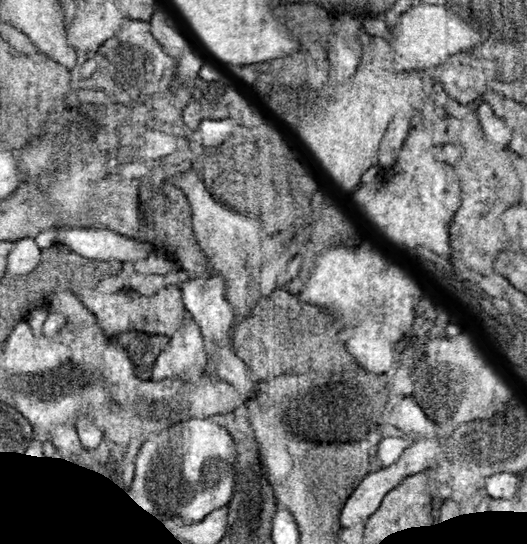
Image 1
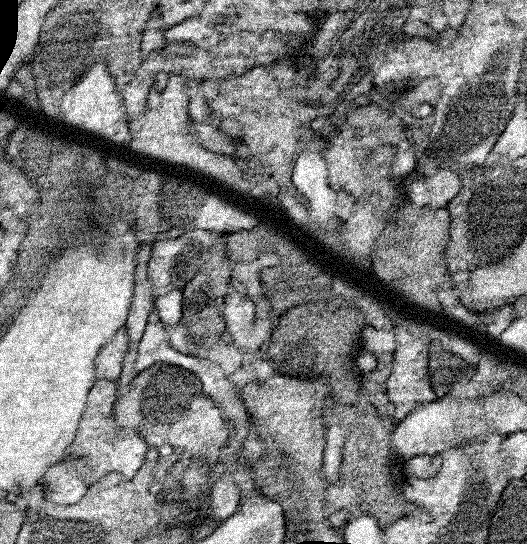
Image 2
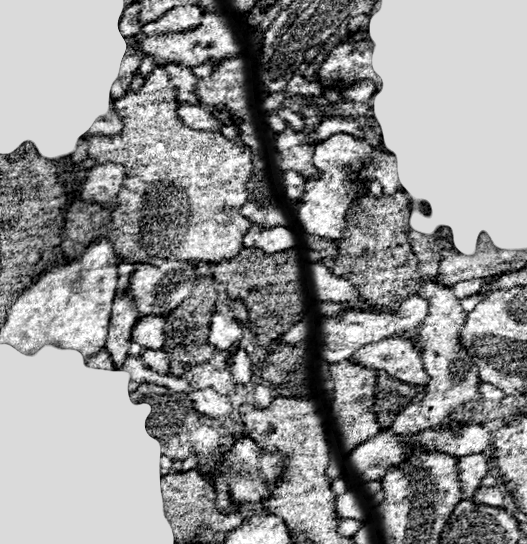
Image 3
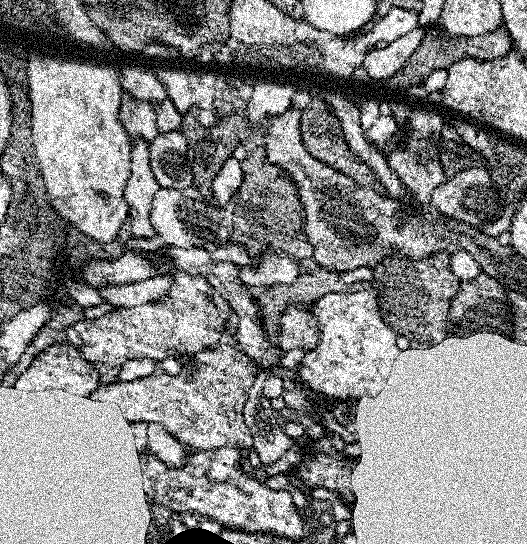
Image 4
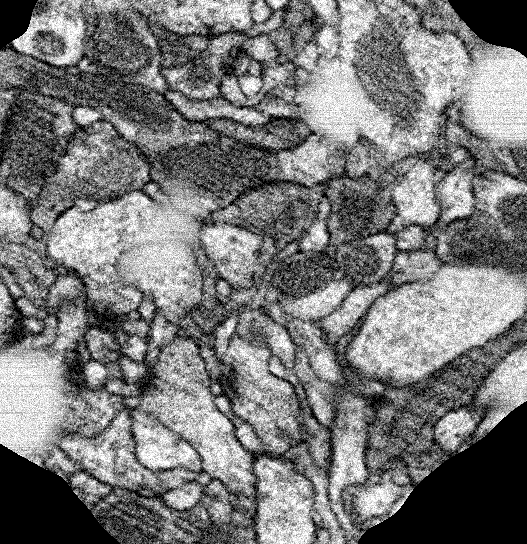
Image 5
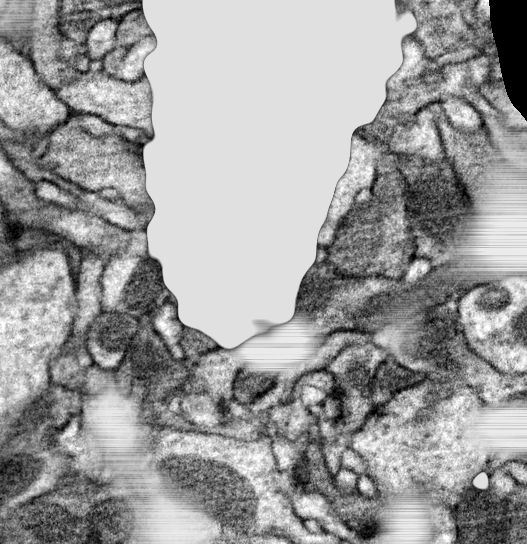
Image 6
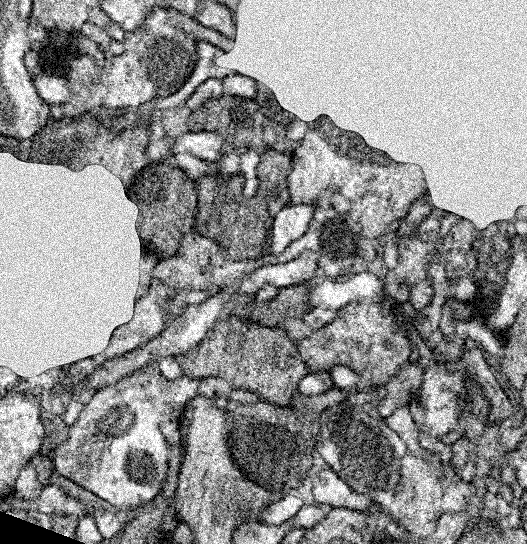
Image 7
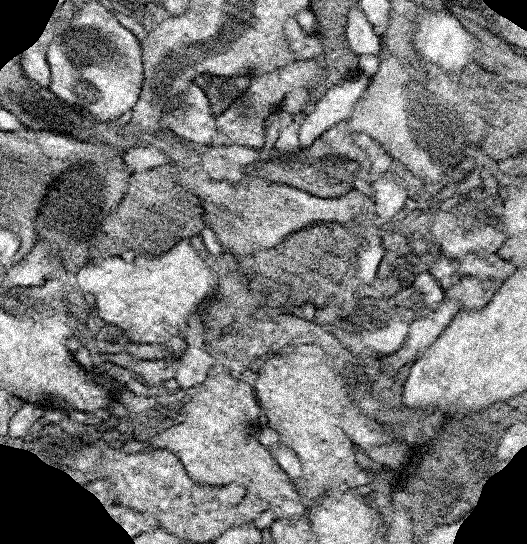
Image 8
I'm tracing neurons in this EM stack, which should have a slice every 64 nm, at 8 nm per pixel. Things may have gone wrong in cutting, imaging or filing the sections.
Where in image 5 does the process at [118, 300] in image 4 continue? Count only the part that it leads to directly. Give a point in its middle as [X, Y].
[258, 327]

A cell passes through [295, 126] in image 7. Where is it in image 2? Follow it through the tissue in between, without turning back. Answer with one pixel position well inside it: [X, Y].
[209, 239]

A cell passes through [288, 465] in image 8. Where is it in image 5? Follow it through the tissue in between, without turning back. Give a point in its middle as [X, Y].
[249, 440]

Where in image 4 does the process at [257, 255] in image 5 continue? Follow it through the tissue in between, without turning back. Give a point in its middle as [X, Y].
[274, 267]

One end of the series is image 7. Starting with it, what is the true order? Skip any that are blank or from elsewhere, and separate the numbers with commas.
7, 2, 3, 1, 8, 4, 6, 5

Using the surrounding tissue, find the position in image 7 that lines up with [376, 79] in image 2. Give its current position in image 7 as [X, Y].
[429, 374]

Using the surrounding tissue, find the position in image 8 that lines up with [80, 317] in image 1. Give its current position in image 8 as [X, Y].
[283, 55]

